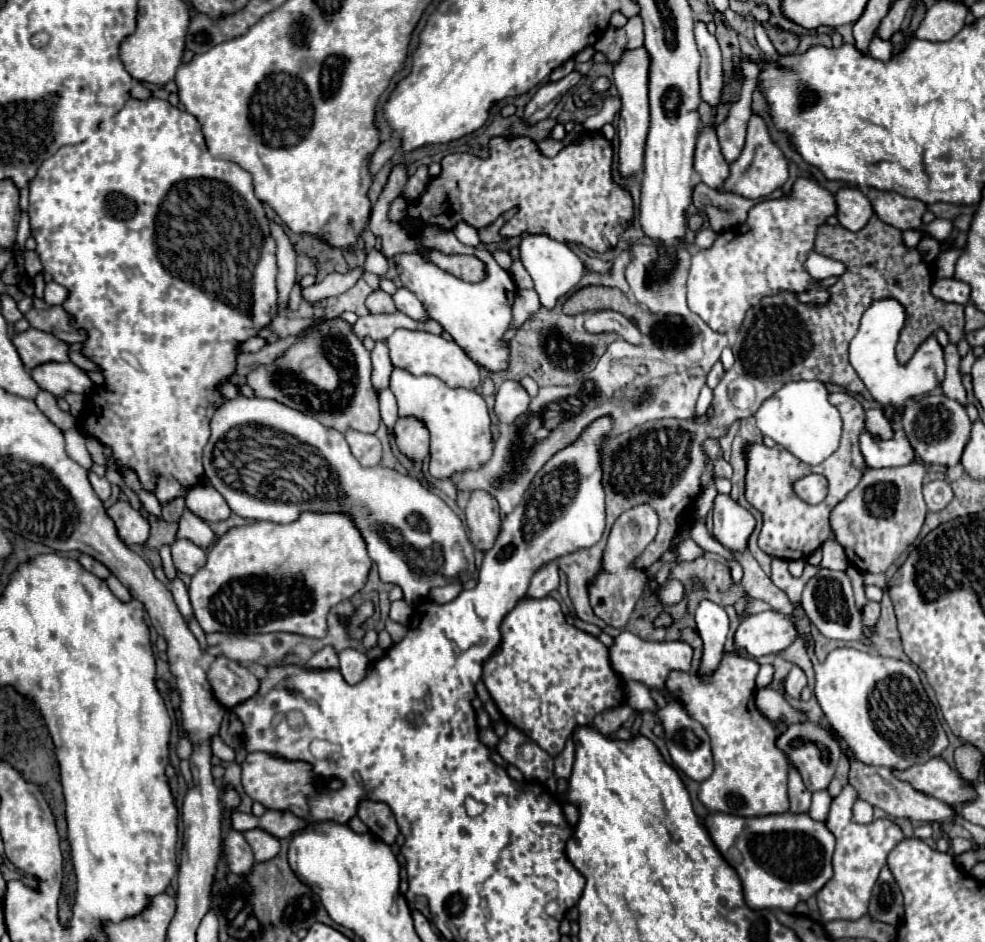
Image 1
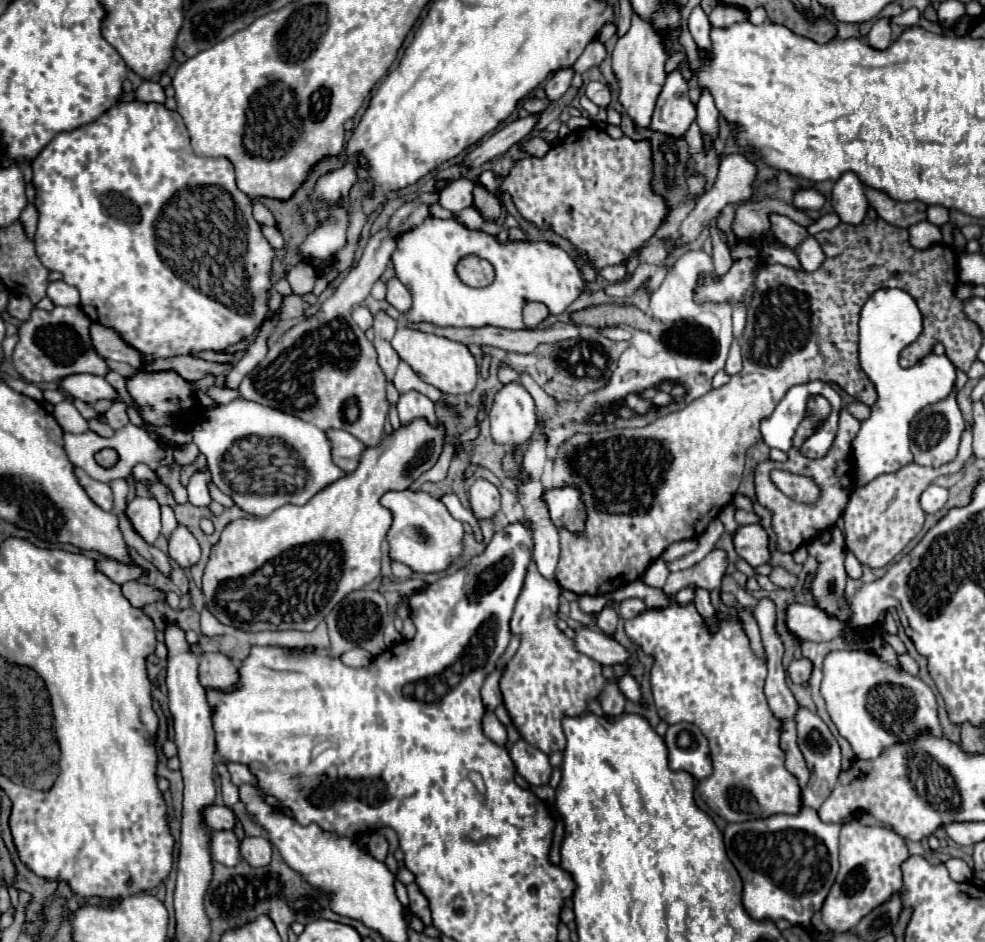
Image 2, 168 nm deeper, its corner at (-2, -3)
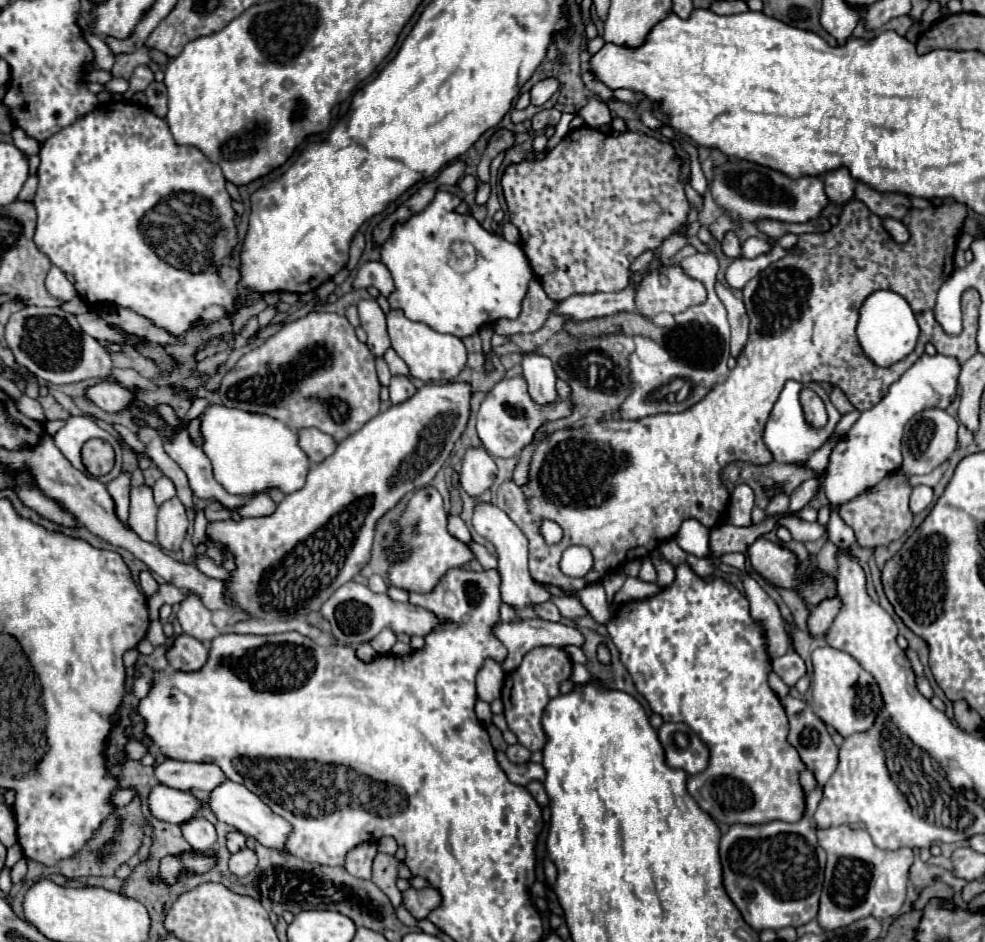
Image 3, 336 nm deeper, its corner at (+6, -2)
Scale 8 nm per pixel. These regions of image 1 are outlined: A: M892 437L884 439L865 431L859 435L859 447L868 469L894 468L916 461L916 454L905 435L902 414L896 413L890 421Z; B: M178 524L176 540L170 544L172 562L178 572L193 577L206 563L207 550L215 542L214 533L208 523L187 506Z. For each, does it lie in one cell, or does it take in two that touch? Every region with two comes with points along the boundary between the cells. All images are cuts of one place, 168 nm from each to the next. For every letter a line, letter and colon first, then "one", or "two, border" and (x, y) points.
A: one
B: two, border (176, 539), (180, 537), (190, 539), (196, 545), (206, 550)

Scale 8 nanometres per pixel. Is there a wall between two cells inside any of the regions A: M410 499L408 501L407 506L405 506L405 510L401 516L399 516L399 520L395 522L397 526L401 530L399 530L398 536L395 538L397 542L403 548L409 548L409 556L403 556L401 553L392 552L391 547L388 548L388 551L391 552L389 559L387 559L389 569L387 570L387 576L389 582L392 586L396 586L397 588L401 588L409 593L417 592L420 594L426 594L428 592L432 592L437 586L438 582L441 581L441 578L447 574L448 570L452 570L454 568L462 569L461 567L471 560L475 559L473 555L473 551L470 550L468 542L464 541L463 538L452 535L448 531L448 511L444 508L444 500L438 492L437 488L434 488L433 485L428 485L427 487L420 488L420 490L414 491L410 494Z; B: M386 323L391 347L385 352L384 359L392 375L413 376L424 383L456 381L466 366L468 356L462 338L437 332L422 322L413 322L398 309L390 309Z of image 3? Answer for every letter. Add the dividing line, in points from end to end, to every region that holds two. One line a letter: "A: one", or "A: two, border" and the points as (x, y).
A: one
B: two, border (391, 346), (406, 365), (410, 375)

